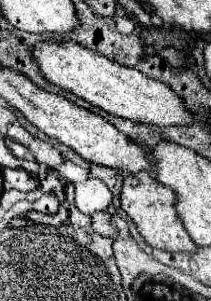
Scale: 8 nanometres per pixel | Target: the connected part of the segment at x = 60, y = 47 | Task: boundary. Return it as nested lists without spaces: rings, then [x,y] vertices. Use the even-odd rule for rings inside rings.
[[[38,43],[34,49],[34,59],[42,71],[42,75],[52,81],[54,85],[72,91],[74,95],[82,97],[90,105],[104,109],[110,115],[126,117],[132,121],[146,121],[160,127],[166,125],[186,125],[192,123],[192,113],[184,109],[182,99],[168,89],[168,85],[146,77],[136,69],[128,69],[116,65],[114,61],[106,59],[100,53],[90,49],[82,49],[78,43]]]

